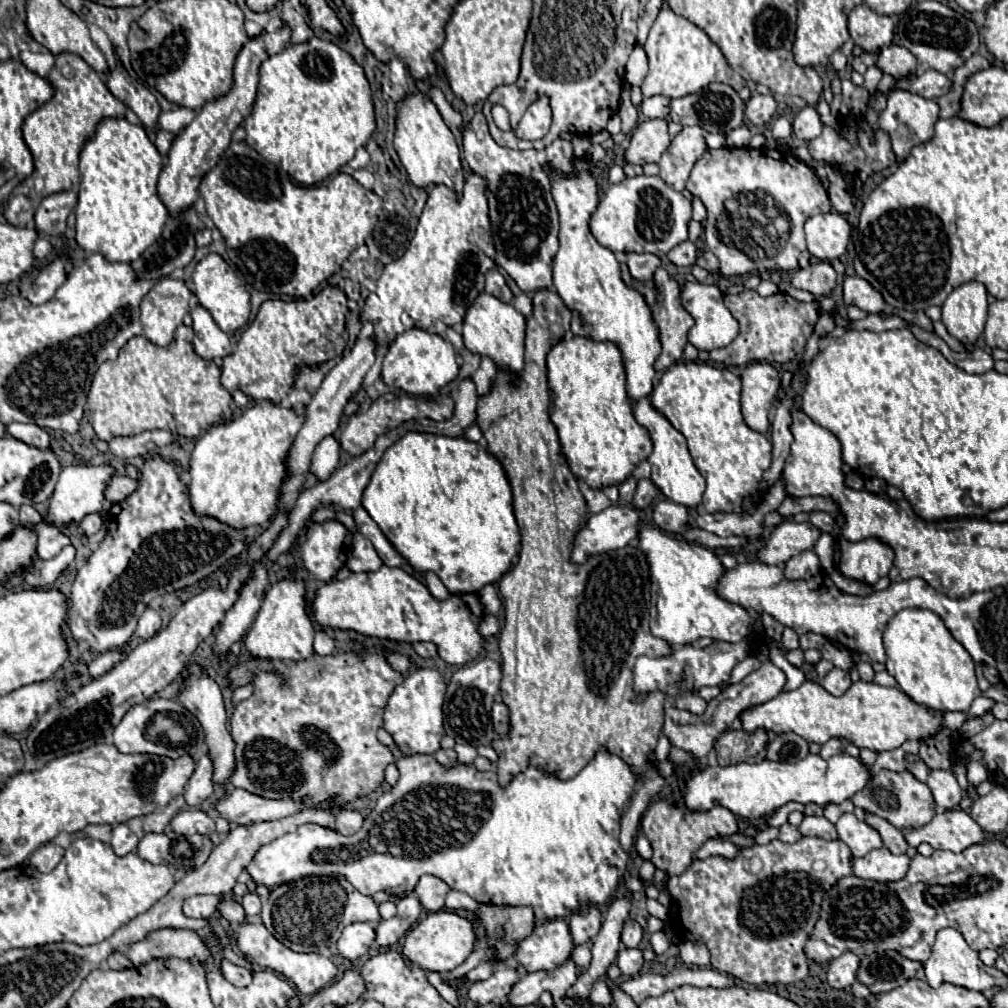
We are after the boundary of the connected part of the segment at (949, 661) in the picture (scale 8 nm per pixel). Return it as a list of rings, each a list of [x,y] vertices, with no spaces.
[[[903,609],[899,611],[891,623],[887,625],[883,633],[883,645],[885,645],[885,667],[887,673],[895,677],[901,691],[907,693],[915,703],[937,709],[937,711],[967,711],[971,703],[981,695],[975,679],[975,665],[971,655],[967,655],[965,647],[953,639],[953,635],[947,631],[943,619],[927,609]]]

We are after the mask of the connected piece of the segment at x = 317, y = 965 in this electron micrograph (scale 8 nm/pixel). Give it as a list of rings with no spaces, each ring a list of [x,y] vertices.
[[[259,919],[253,921],[245,921],[241,925],[235,925],[233,931],[233,939],[237,945],[239,955],[247,957],[247,961],[251,961],[253,965],[261,967],[261,969],[273,969],[277,973],[281,973],[283,977],[287,977],[289,981],[293,981],[297,985],[297,989],[305,995],[313,995],[319,989],[323,989],[337,973],[337,967],[333,965],[331,959],[319,955],[319,953],[295,953],[287,947],[283,947],[283,943],[279,943],[265,927]]]

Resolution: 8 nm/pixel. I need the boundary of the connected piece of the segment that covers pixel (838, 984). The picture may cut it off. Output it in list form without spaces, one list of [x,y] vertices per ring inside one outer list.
[[[843,953],[839,959],[833,959],[829,963],[829,971],[827,971],[829,985],[835,989],[851,987],[857,979],[857,969],[859,969],[859,957],[851,953]]]

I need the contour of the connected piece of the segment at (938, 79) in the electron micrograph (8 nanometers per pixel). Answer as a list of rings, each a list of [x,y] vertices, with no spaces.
[[[925,71],[921,75],[911,75],[909,79],[895,81],[895,89],[905,89],[915,95],[921,95],[925,99],[937,99],[945,95],[951,87],[951,81],[947,75],[939,71]]]

